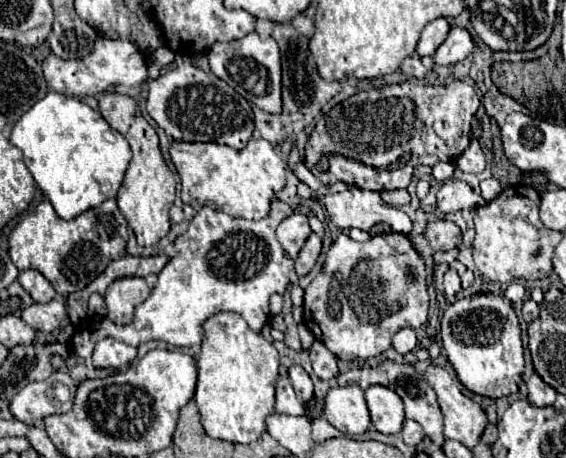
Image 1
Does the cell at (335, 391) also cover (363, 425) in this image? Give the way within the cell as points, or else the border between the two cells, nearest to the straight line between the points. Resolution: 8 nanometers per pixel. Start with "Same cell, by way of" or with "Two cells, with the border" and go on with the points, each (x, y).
Same cell, by way of (346, 413)

